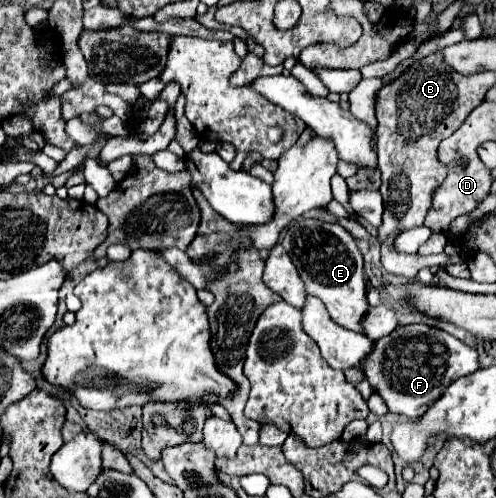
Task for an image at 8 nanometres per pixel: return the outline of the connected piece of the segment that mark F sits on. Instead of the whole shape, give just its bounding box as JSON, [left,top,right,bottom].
[361,324,477,420]

